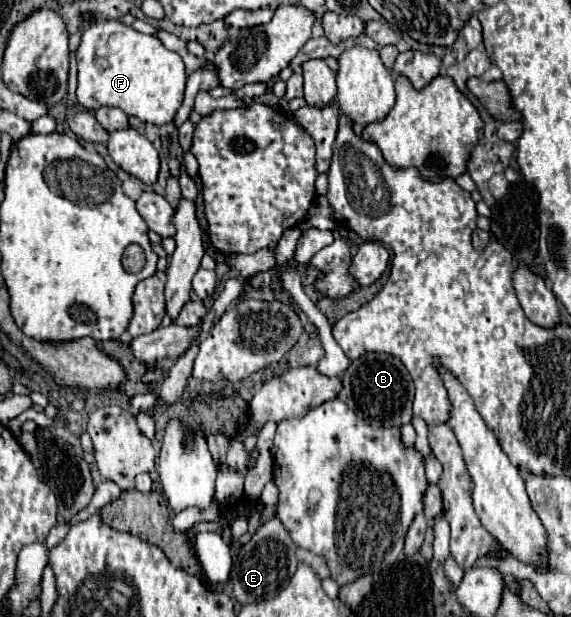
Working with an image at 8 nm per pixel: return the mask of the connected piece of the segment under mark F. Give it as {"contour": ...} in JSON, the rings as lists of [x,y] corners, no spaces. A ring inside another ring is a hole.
{"contour":[[[119,19],[95,21],[83,31],[77,49],[77,67],[77,101],[85,109],[111,105],[143,123],[161,127],[173,119],[183,103],[187,81],[183,59],[175,51],[169,51],[157,37],[139,33]]]}

